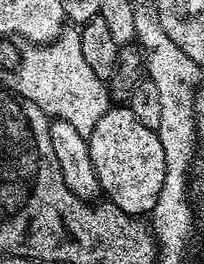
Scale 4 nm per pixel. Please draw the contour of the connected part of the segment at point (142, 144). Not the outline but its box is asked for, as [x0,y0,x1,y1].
[88,107,164,217]

